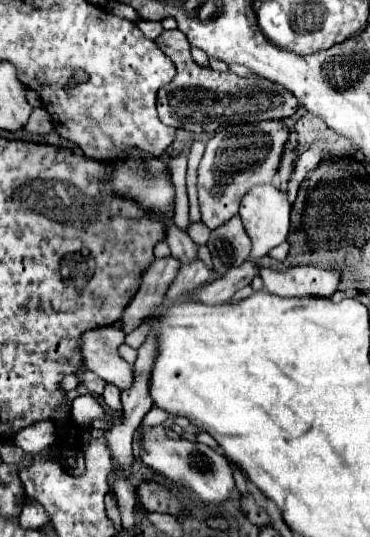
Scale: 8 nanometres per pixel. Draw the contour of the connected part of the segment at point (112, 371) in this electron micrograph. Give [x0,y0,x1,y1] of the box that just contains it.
[79,326,131,390]

